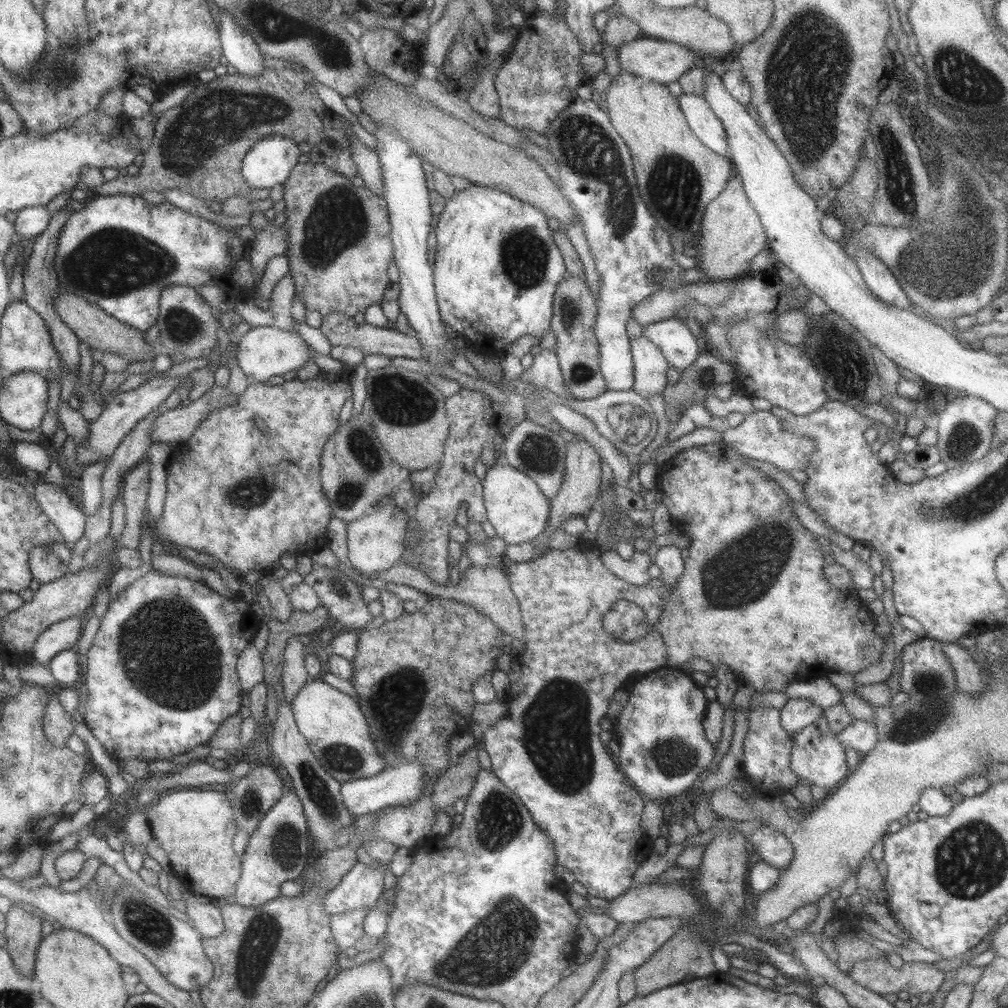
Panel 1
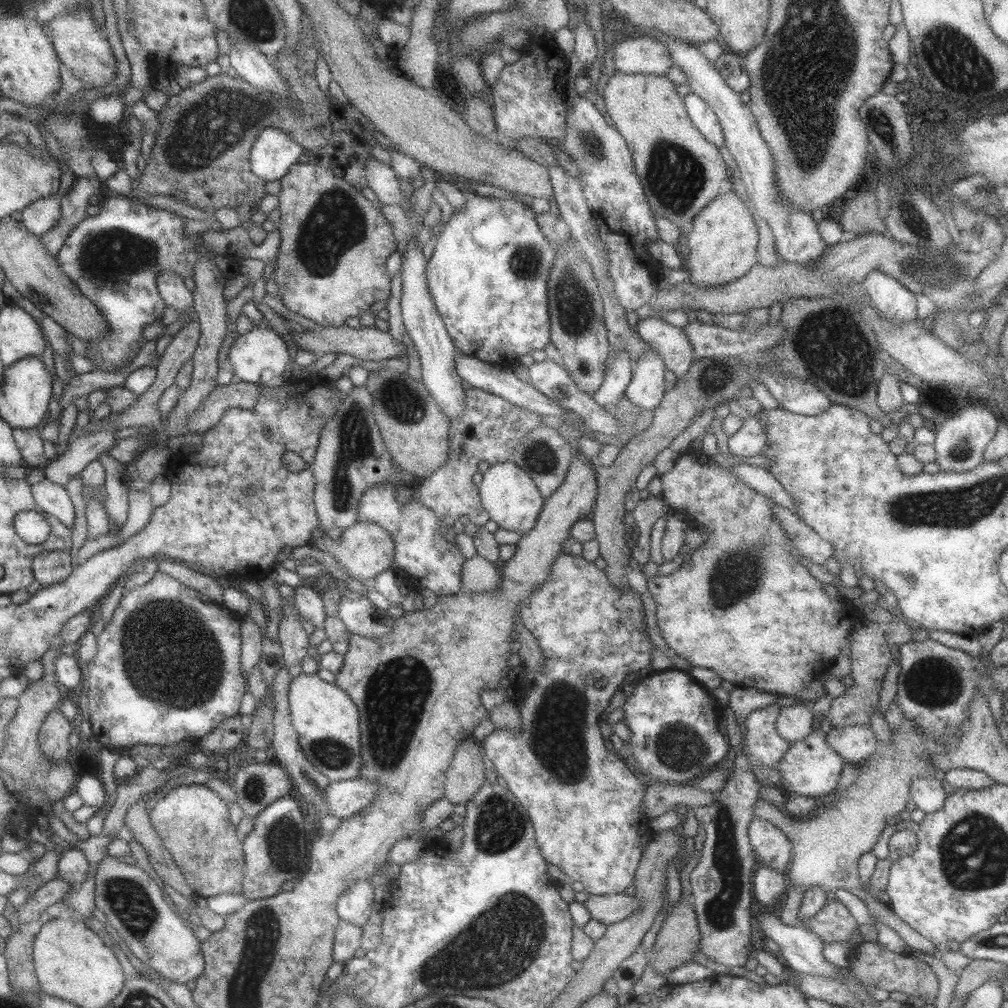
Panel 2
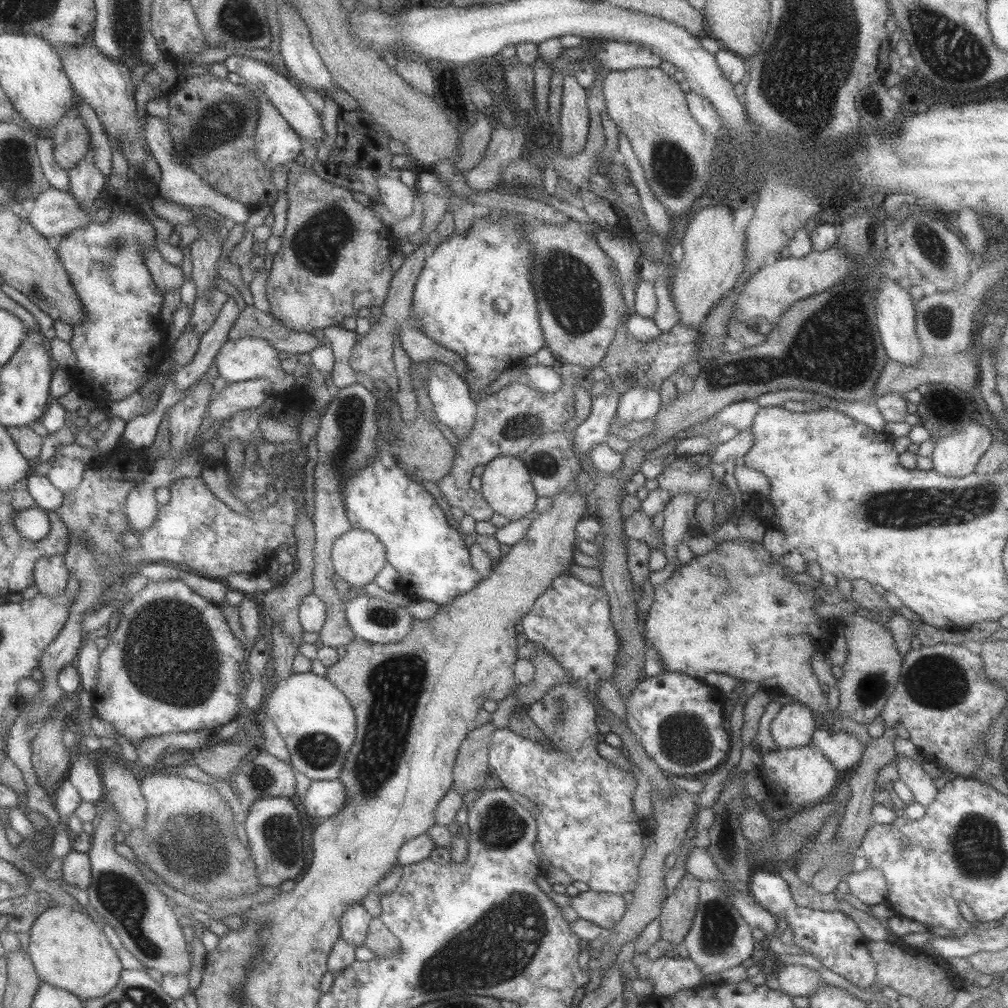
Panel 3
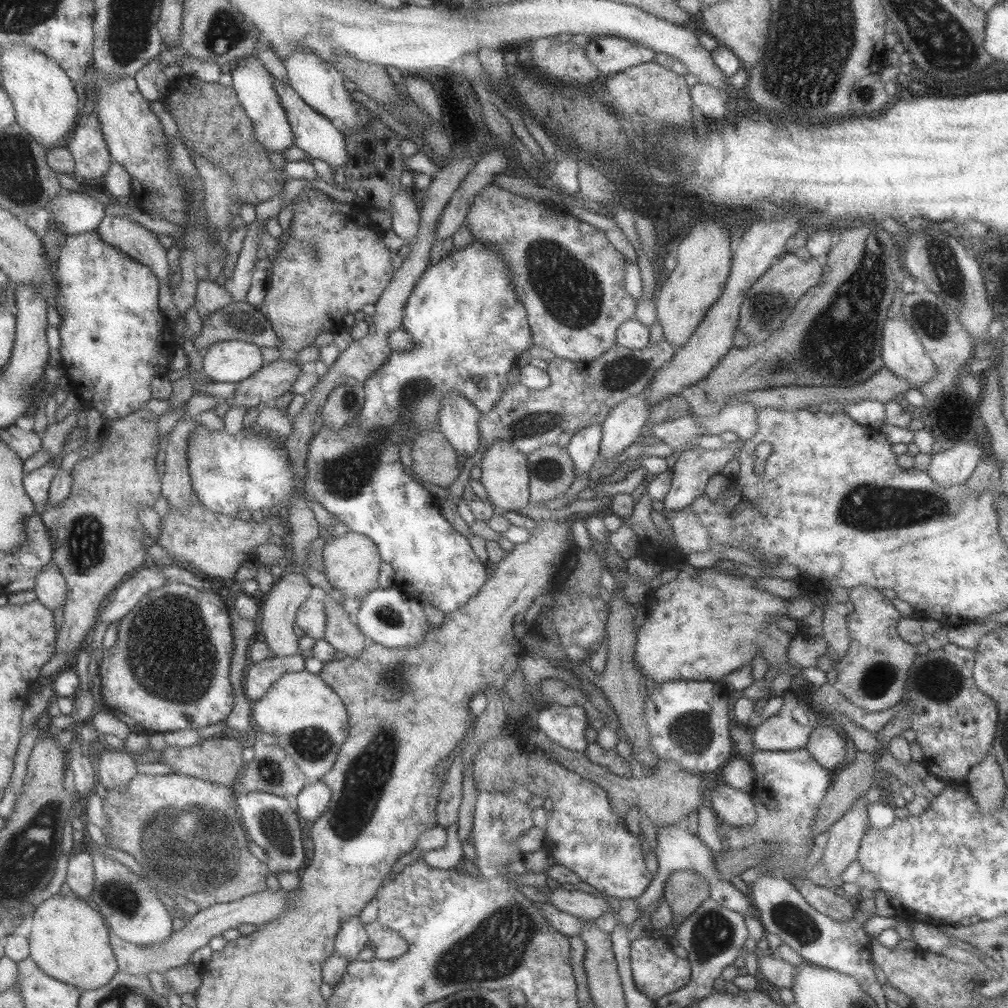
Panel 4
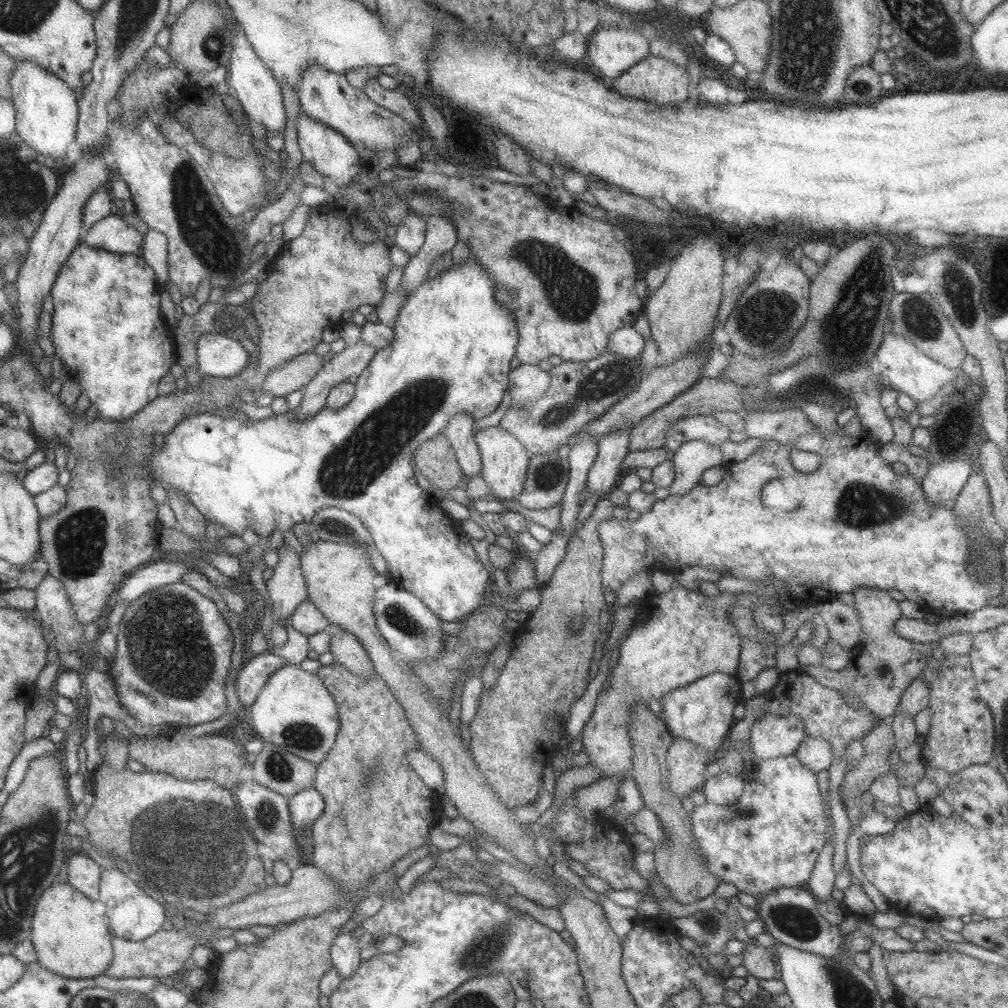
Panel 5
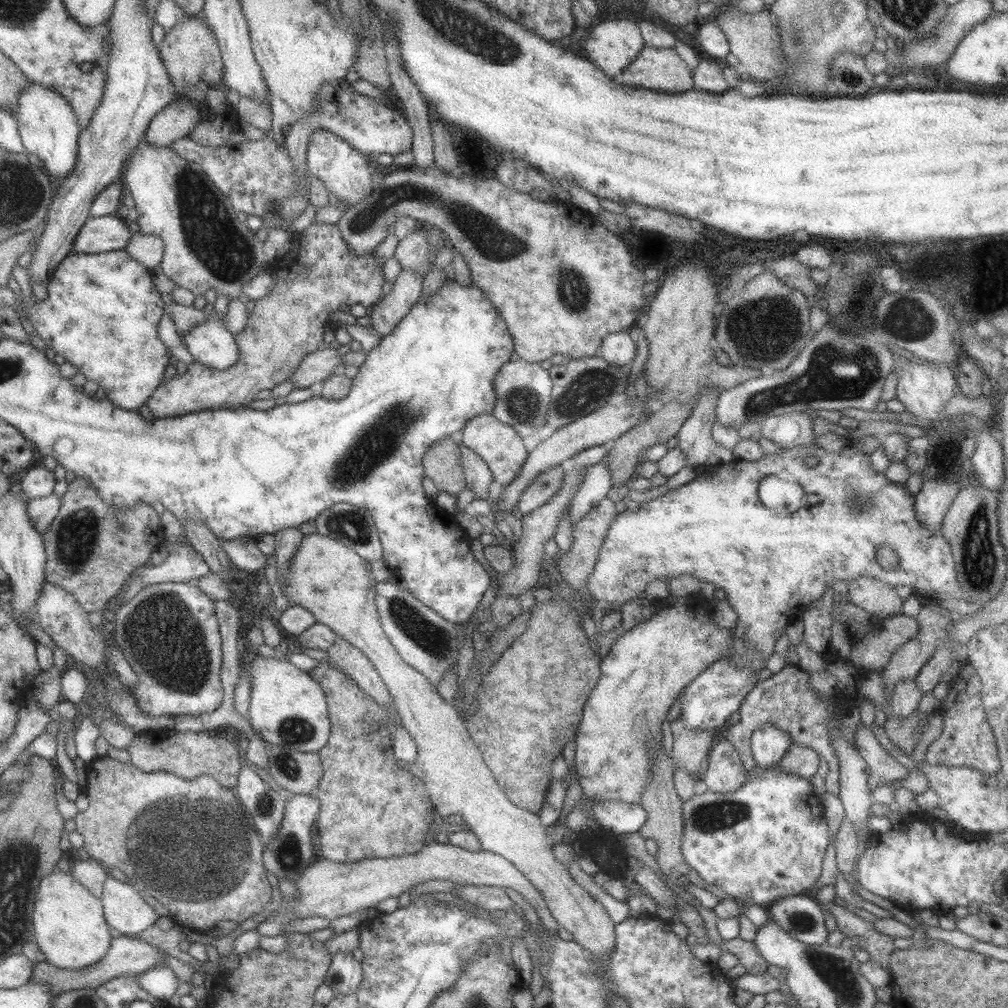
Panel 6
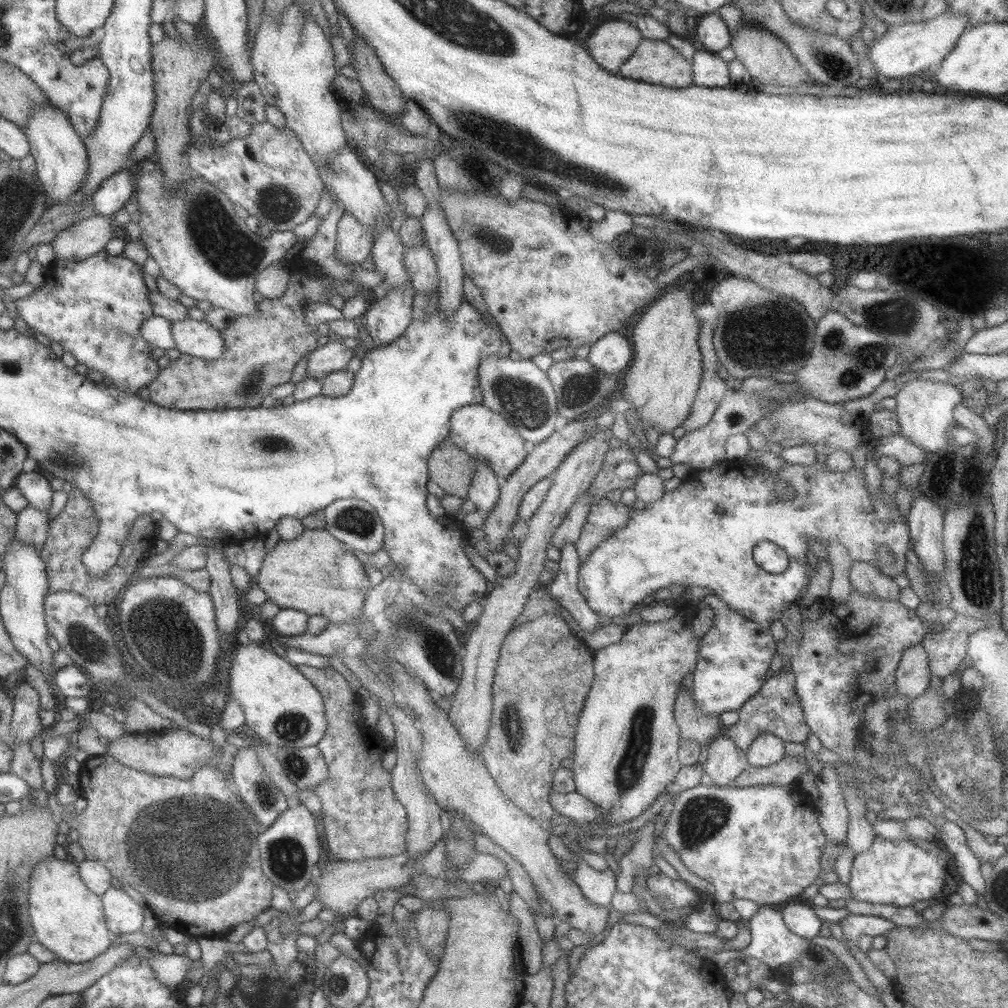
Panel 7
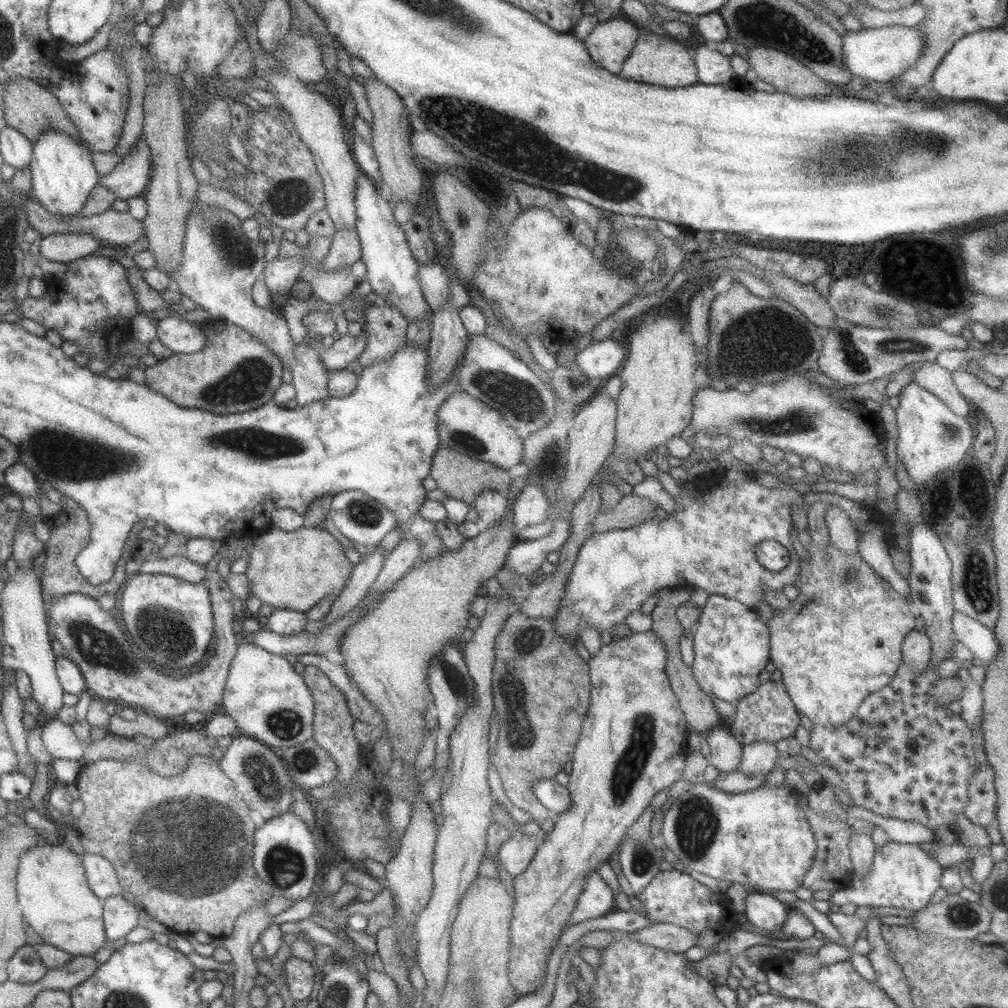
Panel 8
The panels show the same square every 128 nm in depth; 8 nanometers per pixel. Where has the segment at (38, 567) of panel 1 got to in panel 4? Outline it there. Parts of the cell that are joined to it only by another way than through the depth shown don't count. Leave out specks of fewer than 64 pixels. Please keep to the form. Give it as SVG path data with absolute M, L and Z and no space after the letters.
M48 563L36 576L34 593L36 599L51 612L64 604L66 599L66 582L59 571Z

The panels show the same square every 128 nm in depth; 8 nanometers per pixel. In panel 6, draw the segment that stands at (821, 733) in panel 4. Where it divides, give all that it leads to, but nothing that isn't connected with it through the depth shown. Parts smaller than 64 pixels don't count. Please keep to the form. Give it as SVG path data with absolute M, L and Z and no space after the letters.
M793 743L775 766L783 773L809 780L816 774L819 758L815 750Z

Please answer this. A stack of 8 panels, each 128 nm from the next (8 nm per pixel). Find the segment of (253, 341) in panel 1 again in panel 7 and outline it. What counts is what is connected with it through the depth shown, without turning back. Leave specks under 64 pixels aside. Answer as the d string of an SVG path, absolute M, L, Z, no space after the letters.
M175 320L171 322L169 332L180 354L213 360L225 350L219 331L204 321Z

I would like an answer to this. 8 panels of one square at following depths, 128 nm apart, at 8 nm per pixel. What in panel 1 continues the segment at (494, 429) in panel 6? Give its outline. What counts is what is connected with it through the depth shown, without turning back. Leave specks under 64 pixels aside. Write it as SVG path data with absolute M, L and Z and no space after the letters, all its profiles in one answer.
M502 461L487 468L485 476L478 483L482 485L482 499L486 510L486 520L492 524L496 535L502 538L506 545L533 541L544 530L550 511L549 499L544 494L541 494L537 483L531 480L529 476L525 476L516 468Z

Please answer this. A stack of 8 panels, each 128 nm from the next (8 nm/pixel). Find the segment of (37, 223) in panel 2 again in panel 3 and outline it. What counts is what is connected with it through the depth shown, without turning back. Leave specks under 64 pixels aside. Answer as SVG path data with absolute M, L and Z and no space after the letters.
M49 186L27 207L28 223L44 237L64 236L90 223L84 211L68 192Z

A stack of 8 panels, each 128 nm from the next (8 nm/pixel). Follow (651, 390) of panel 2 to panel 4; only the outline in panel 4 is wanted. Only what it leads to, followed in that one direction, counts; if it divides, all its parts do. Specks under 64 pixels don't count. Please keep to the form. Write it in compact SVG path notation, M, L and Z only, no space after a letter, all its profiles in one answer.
M645 393L628 396L607 414L601 423L602 435L598 448L600 460L611 462L640 436L651 407L645 403Z

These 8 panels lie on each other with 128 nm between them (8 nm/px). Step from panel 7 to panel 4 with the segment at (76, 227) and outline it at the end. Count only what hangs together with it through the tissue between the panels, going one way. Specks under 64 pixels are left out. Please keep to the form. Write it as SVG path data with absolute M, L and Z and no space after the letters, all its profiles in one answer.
M104 215L94 232L105 244L147 267L157 280L167 282L171 270L165 257L166 250L159 244L154 233L126 216L108 215Z

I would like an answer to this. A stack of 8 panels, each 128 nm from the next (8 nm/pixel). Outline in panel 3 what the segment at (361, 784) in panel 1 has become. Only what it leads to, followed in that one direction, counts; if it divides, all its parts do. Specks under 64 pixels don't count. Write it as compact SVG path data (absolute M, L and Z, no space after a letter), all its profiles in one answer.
M336 779L311 781L301 804L310 817L329 817L343 808L345 791Z

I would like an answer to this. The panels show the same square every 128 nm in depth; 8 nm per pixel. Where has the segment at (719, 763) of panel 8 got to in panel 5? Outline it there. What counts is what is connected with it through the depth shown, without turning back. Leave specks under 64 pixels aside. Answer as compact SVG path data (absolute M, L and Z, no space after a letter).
M725 772L707 778L701 789L706 801L718 804L717 806L732 803L741 796L744 790L746 790L744 780L733 774L725 774Z

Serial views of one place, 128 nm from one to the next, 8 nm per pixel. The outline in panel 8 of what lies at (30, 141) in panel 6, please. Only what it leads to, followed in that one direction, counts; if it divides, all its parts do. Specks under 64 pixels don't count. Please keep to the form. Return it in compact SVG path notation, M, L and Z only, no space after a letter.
M50 128L32 143L28 166L32 196L47 212L57 217L81 212L92 188L99 184L91 151L60 130Z

